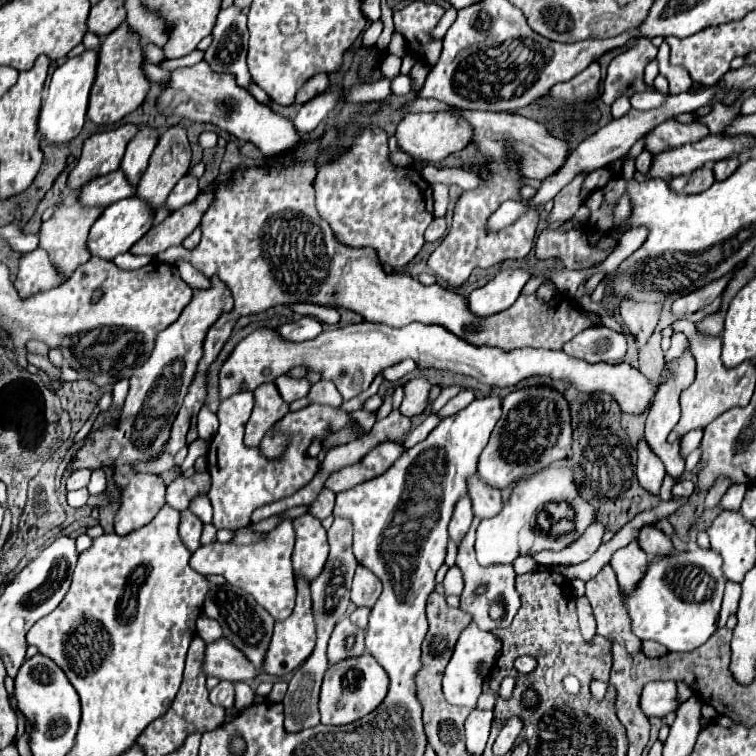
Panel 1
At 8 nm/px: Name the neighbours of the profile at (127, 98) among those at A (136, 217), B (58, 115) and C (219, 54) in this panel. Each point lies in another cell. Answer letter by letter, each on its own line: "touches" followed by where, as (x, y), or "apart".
A: apart
B: touches (92, 85)
C: apart

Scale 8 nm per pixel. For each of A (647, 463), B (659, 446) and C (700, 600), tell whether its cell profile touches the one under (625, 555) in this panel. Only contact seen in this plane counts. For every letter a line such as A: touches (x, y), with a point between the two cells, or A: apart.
A: apart
B: apart
C: touches (638, 581)

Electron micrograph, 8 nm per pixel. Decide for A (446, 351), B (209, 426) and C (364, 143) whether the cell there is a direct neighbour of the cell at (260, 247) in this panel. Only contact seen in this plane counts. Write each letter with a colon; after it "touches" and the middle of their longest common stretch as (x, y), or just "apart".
A: touches (460, 336)
B: touches (196, 420)
C: touches (330, 225)

